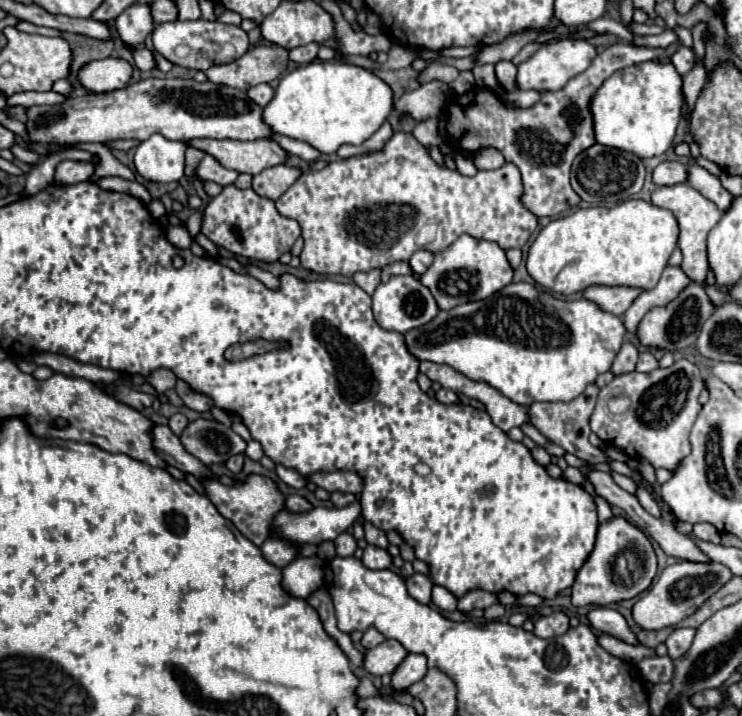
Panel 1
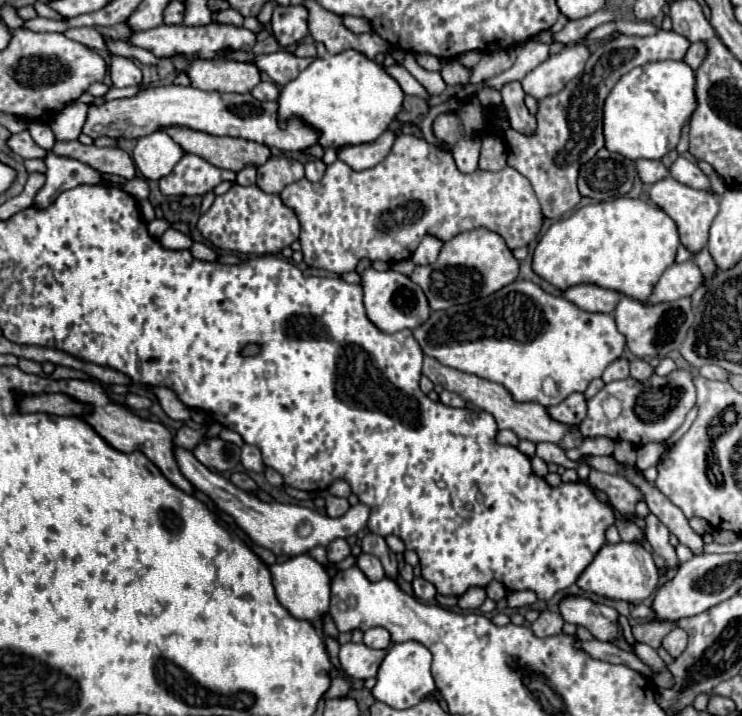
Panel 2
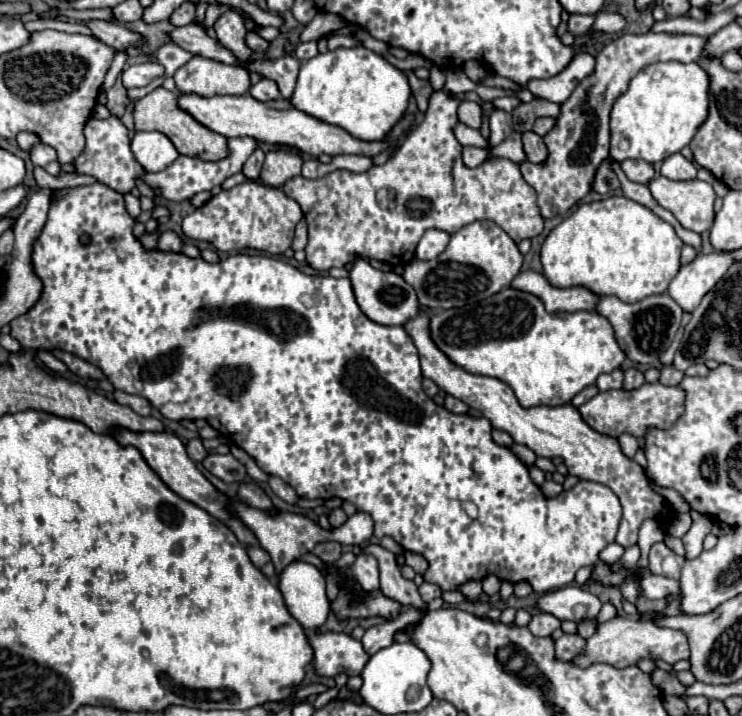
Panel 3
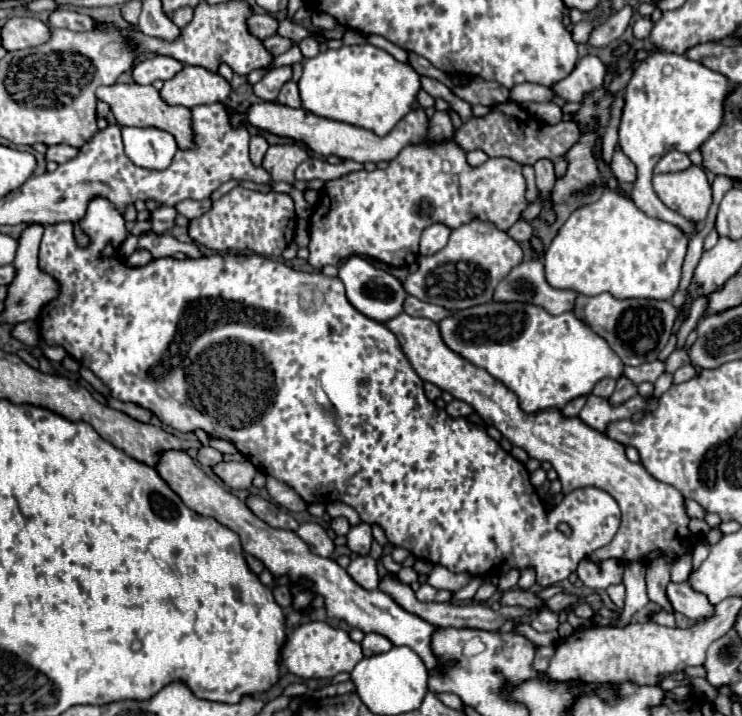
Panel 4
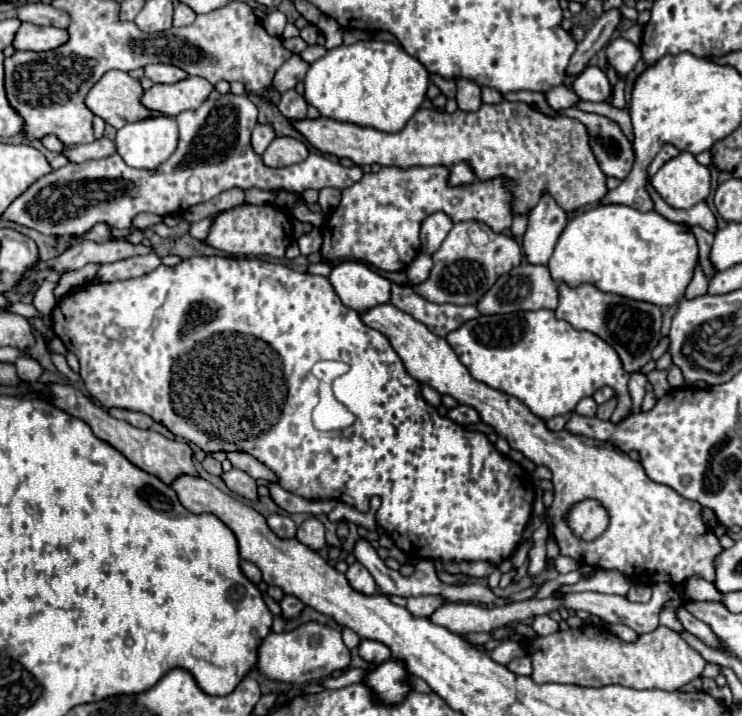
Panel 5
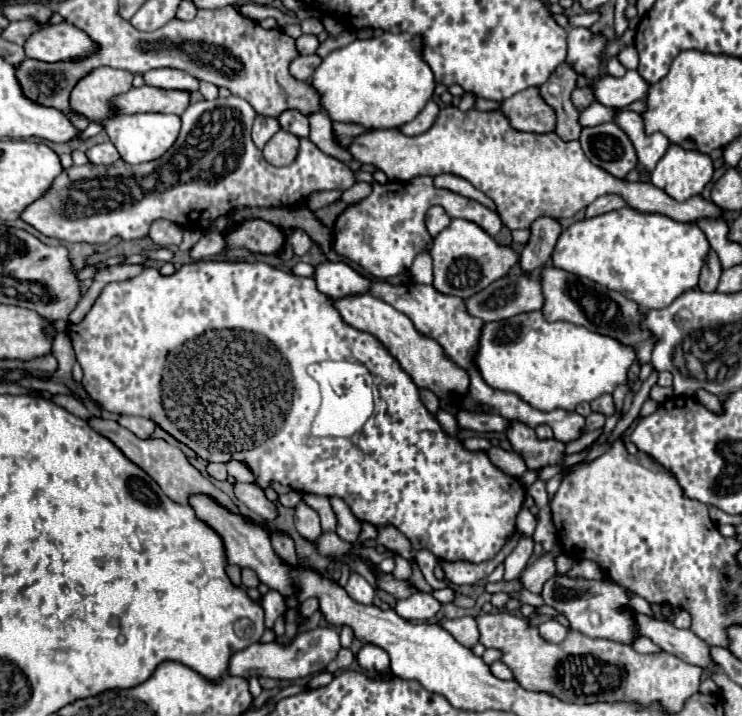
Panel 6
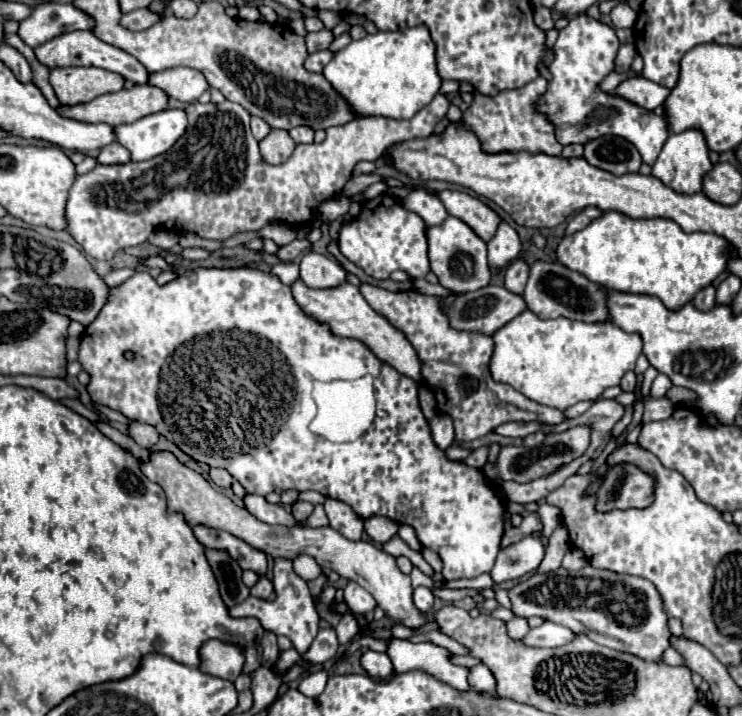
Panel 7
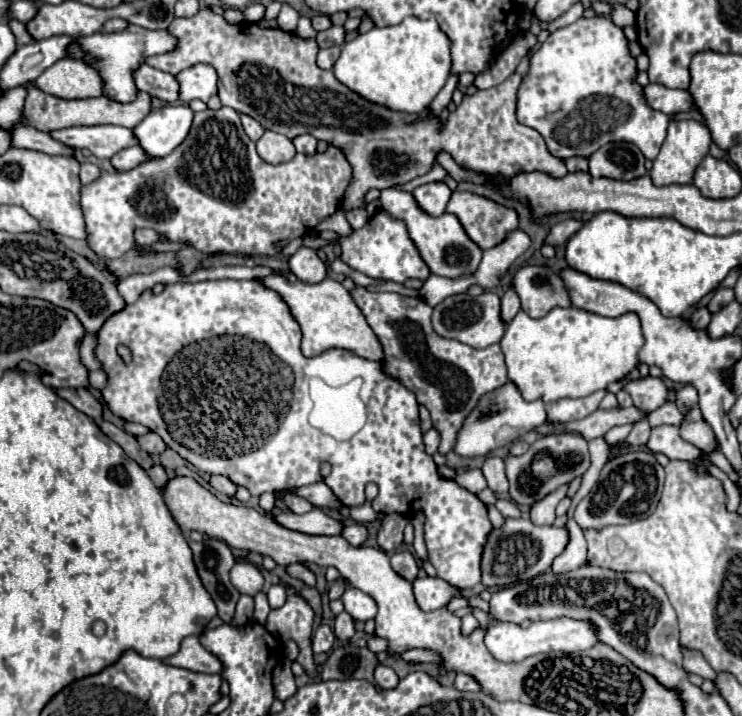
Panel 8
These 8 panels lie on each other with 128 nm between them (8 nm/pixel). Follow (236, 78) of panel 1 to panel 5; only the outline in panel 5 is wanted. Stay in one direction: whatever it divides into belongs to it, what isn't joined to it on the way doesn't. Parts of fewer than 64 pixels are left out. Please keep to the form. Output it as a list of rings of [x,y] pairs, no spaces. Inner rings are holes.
[[[190,76],[176,84],[154,84],[150,90],[144,90],[140,102],[148,110],[178,116],[184,110],[196,110],[212,90],[214,88],[208,80]]]

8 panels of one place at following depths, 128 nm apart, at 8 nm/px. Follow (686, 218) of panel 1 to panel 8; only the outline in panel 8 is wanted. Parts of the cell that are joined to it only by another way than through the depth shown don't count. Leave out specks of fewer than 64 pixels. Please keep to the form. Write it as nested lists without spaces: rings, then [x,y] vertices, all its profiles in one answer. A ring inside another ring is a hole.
[[[670,120],[668,136],[660,148],[660,154],[654,158],[654,166],[650,170],[650,178],[656,186],[668,186],[668,184],[690,184],[696,166],[702,162],[702,158],[708,154],[708,148],[712,144],[710,130],[698,122],[698,120]]]

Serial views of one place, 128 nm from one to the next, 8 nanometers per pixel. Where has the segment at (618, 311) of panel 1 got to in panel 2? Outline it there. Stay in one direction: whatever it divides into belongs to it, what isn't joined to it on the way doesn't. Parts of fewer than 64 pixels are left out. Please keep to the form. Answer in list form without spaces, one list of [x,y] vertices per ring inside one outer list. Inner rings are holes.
[[[578,284],[578,286],[566,288],[562,292],[562,298],[576,304],[584,312],[606,312],[606,314],[610,314],[622,296],[614,290],[606,290],[606,288],[600,288],[596,284]]]

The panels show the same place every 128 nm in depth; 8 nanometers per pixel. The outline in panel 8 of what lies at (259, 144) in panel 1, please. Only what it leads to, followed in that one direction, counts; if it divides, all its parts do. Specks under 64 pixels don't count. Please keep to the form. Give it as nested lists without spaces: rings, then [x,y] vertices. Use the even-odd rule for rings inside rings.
[[[58,60],[44,74],[38,76],[34,86],[58,98],[94,98],[102,96],[102,80],[94,68],[80,60]]]

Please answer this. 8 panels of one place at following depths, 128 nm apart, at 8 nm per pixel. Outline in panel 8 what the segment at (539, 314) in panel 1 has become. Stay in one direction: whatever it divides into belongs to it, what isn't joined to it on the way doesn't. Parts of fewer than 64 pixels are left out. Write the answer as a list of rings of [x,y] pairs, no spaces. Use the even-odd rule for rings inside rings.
[[[552,308],[538,320],[530,318],[526,312],[518,312],[500,340],[508,378],[520,388],[524,400],[544,398],[546,404],[560,398],[584,398],[622,380],[638,366],[642,346],[644,336],[634,312],[608,318],[580,308]]]

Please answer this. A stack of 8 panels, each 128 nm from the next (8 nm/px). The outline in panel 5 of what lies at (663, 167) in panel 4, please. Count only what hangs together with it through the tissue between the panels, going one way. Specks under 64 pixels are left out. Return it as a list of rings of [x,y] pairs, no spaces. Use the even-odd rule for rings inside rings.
[[[664,144],[662,148],[660,148],[660,152],[654,156],[654,160],[650,162],[650,166],[648,166],[648,176],[654,176],[656,172],[658,172],[658,168],[664,164],[664,162],[668,162],[670,158],[674,158],[674,156],[678,156],[678,148],[674,148],[672,144]]]

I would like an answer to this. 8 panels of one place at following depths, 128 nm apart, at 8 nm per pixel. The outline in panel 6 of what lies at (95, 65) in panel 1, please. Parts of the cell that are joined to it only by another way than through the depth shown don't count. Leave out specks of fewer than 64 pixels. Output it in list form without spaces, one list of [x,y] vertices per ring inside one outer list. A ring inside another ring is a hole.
[[[176,68],[150,70],[144,74],[144,80],[148,86],[162,88],[162,90],[186,90],[190,94],[198,90],[198,80],[192,74]]]

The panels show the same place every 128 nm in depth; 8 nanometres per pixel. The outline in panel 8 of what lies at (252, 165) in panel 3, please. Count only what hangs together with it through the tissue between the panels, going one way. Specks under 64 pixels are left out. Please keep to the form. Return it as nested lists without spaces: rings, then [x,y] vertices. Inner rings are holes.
[[[240,114],[240,120],[242,120],[242,126],[244,126],[246,136],[248,136],[252,142],[256,142],[256,140],[264,134],[264,128],[262,128],[254,118],[250,118],[250,116],[246,116],[246,114]]]

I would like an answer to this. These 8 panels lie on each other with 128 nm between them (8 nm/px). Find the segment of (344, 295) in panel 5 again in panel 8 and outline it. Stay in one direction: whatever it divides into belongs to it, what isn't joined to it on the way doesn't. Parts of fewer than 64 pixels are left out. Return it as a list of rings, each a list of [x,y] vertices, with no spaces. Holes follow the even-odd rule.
[[[300,246],[296,254],[288,258],[288,268],[294,276],[298,276],[302,282],[314,284],[326,278],[326,264],[318,258],[316,250],[308,246]]]

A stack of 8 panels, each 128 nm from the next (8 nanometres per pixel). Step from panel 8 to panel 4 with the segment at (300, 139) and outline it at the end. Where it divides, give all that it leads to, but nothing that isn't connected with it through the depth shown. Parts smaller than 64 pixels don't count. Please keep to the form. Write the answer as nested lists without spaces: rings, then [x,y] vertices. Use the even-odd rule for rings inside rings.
[[[294,80],[284,84],[284,88],[280,90],[280,96],[278,96],[278,102],[284,104],[284,106],[290,106],[290,108],[302,108],[302,100],[300,100],[300,94],[298,94],[298,84]]]

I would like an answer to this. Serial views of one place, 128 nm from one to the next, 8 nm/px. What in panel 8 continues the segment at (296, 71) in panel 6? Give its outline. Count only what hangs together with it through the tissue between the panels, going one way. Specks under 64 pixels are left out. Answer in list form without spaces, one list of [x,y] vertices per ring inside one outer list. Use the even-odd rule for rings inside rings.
[[[332,46],[332,48],[324,48],[324,50],[320,50],[318,52],[318,66],[320,68],[326,68],[326,70],[330,70],[332,66],[334,66],[334,62],[338,60],[338,56],[340,56],[340,46]]]

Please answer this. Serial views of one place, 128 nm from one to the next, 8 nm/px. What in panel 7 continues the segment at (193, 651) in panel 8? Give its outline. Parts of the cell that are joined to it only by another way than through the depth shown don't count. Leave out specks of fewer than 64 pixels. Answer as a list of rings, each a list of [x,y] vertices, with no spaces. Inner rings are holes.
[[[206,640],[200,646],[200,664],[198,668],[210,676],[224,680],[236,680],[244,664],[244,650],[220,640]]]

